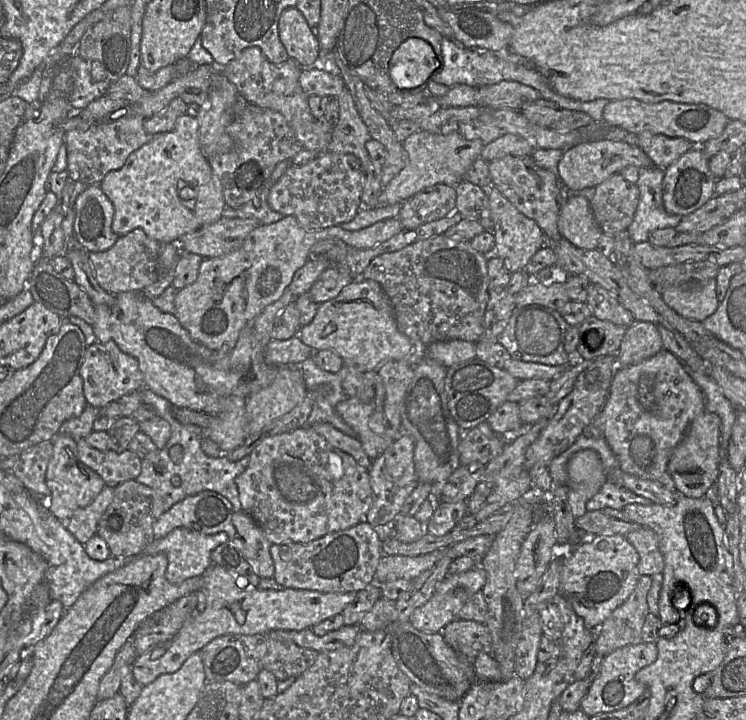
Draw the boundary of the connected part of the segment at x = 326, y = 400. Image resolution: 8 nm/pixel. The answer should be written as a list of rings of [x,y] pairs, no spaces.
[[[313,358],[296,367],[303,375],[307,390],[315,393],[315,402],[306,426],[311,428],[317,423],[326,422],[344,434],[356,438],[355,431],[335,411],[336,405],[347,397],[342,386],[342,375],[322,370]]]

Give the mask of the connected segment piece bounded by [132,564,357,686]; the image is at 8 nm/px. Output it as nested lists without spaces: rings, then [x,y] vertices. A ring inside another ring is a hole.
[[[211,564],[201,576],[204,581],[201,589],[205,595],[204,610],[192,615],[170,640],[156,645],[146,653],[137,656],[134,660],[132,664],[133,676],[142,686],[150,684],[162,674],[176,672],[190,655],[200,651],[216,637],[228,634],[268,634],[271,631],[280,629],[303,630],[312,628],[313,625],[322,620],[341,613],[345,606],[351,603],[357,595],[357,591],[336,593],[293,588],[262,590],[258,587],[251,586],[251,584],[239,582],[237,580],[239,576],[235,577],[233,573],[217,564]]]

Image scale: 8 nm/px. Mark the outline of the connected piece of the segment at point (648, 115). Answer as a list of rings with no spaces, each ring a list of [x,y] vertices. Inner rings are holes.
[[[627,98],[610,101],[603,110],[603,123],[609,127],[617,127],[638,135],[644,131],[662,134],[671,138],[685,138],[695,146],[719,137],[730,119],[721,111],[704,104],[687,104],[674,101],[646,103]]]

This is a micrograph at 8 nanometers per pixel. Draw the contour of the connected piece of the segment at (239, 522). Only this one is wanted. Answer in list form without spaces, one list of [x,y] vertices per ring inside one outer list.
[[[204,490],[175,503],[155,521],[153,535],[155,539],[159,539],[176,528],[187,528],[206,535],[226,532],[260,578],[273,578],[275,569],[270,554],[272,543],[266,539],[262,530],[248,514],[234,510],[231,502],[221,494]]]

